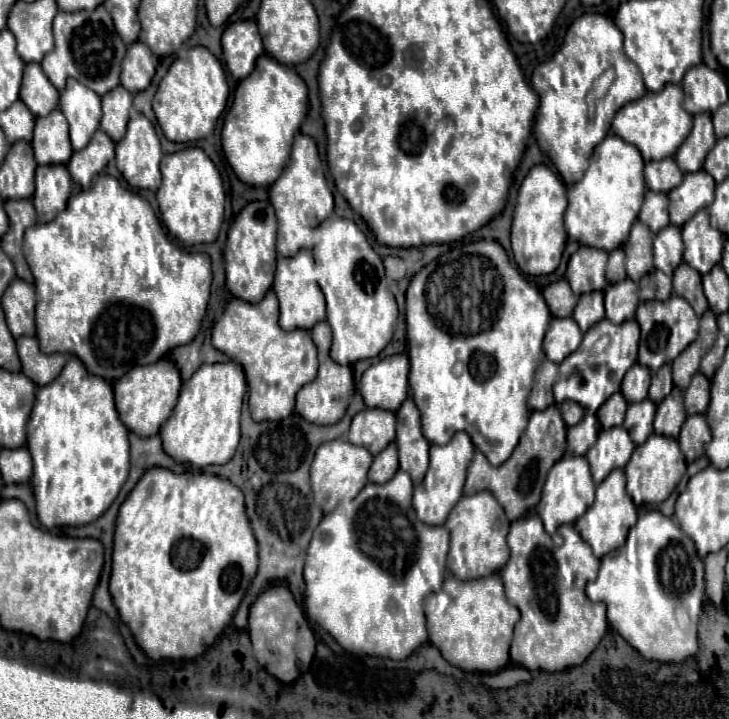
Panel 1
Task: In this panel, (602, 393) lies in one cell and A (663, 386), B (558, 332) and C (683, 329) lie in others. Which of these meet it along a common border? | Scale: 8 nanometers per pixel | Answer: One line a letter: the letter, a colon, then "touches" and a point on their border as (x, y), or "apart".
A: apart
B: touches (575, 349)
C: touches (639, 338)

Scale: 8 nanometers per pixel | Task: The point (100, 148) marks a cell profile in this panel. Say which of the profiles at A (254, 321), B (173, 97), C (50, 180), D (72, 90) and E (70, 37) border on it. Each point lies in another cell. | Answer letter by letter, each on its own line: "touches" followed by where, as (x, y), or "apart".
A: apart
B: apart
C: touches (69, 175)
D: touches (87, 143)
E: apart

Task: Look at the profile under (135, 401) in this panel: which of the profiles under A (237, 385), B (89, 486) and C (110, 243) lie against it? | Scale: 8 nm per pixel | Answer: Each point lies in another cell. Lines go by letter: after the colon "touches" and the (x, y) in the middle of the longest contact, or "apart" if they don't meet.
A: touches (173, 408)
B: touches (116, 409)
C: touches (140, 365)

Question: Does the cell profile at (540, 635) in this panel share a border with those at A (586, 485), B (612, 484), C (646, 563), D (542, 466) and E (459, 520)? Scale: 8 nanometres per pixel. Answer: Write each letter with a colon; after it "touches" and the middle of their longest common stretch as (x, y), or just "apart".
A: touches (545, 529)
B: touches (586, 541)
C: touches (599, 601)
D: touches (522, 515)
E: touches (508, 548)

